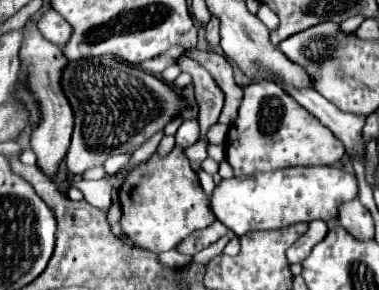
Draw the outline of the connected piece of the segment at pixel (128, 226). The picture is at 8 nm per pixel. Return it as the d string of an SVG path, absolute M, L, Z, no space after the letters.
M174 148L160 160L154 154L148 162L134 168L120 188L120 202L124 234L138 248L154 254L174 250L188 234L206 228L216 220L210 210L208 196L204 194L196 172L190 168L190 162L180 148Z

